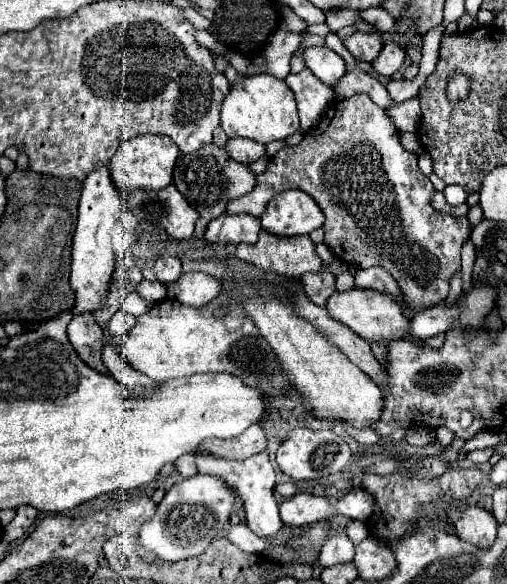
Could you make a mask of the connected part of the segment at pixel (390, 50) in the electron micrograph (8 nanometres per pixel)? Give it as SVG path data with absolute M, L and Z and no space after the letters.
M385 43L379 57L373 61L373 69L381 77L391 77L393 73L401 71L405 63L405 51L397 43Z

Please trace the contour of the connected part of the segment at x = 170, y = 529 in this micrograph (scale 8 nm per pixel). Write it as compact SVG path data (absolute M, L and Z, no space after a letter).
M193 475L175 483L165 499L157 505L157 513L143 525L141 545L165 561L181 561L187 557L201 555L207 545L221 533L233 513L235 495L227 483L213 475Z

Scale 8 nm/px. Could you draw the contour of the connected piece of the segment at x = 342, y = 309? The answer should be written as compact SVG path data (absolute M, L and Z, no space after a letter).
M349 289L349 291L335 291L331 295L331 299L327 299L325 309L329 311L331 319L347 325L349 329L353 329L357 335L361 335L365 341L373 343L385 343L385 341L393 341L393 339L401 339L407 335L407 327L409 327L409 319L403 313L403 309L395 303L395 299L391 295L383 295L379 291L371 291L371 289Z

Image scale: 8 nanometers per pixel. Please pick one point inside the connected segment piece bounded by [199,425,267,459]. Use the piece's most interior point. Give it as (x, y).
(252, 441)

